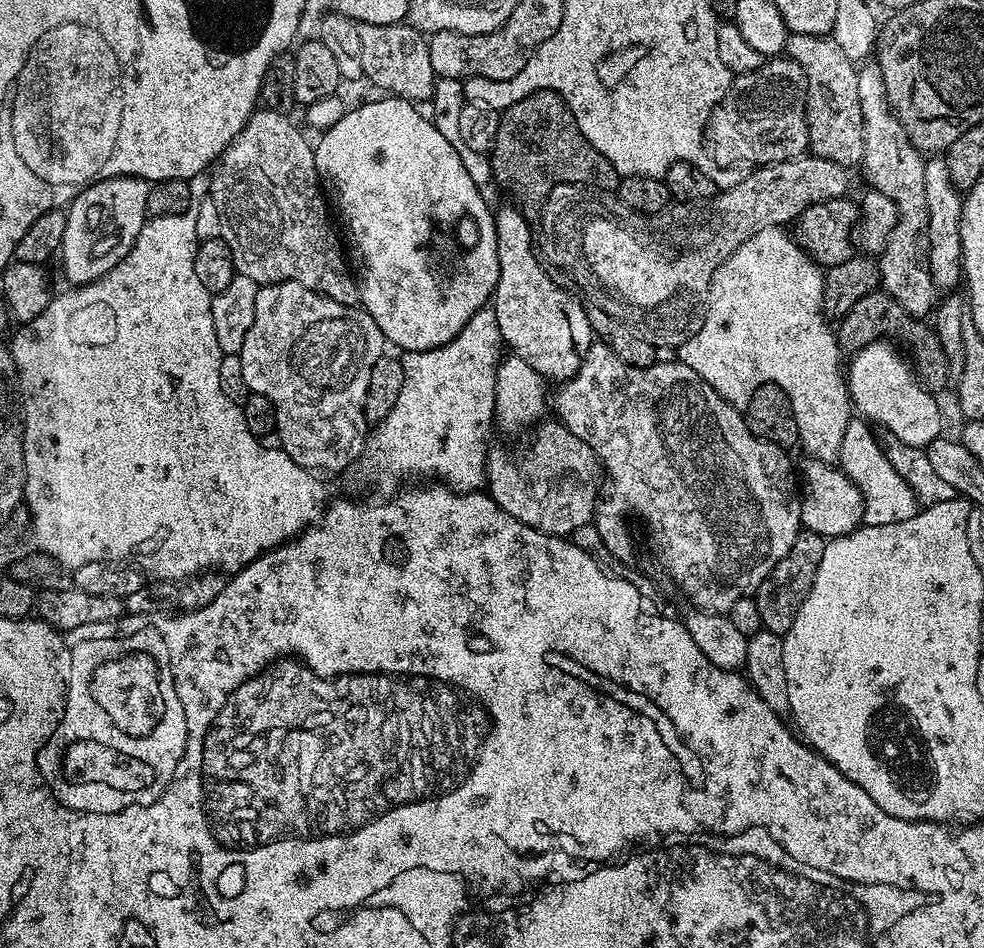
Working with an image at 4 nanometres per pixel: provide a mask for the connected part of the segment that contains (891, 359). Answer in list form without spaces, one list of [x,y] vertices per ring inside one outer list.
[[[887,343],[870,344],[851,357],[852,365],[846,368],[851,405],[864,420],[876,426],[881,424],[887,435],[908,446],[927,449],[942,436],[937,397],[916,379],[913,365],[884,344]]]

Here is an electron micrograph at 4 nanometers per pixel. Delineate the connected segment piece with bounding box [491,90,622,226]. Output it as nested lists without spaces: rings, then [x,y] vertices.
[[[542,90],[526,98],[519,105],[520,128],[516,128],[508,144],[495,145],[492,172],[496,180],[513,196],[515,207],[528,220],[529,225],[539,225],[550,190],[559,184],[586,184],[602,192],[615,193],[622,179],[620,173],[586,142],[574,114],[558,92]]]

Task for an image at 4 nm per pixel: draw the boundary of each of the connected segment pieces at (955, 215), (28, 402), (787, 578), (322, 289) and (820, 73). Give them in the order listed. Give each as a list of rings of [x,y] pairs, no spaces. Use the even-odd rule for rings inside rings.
[[[936,154],[925,159],[926,210],[928,211],[928,261],[932,282],[937,290],[948,288],[962,280],[962,210],[964,196],[961,189],[950,182],[950,170],[946,167],[943,155]]]
[[[189,210],[182,214],[170,214],[169,216],[154,216],[144,221],[142,230],[134,242],[132,249],[113,266],[106,275],[98,278],[89,284],[69,287],[69,292],[53,295],[52,301],[34,318],[29,324],[20,324],[17,327],[16,337],[10,340],[12,357],[16,363],[16,375],[18,377],[18,388],[22,393],[22,431],[24,433],[24,500],[30,517],[31,535],[36,535],[35,547],[47,556],[52,556],[66,569],[74,569],[78,566],[86,566],[86,562],[134,562],[135,567],[147,574],[152,580],[184,580],[188,576],[199,576],[202,572],[209,570],[219,570],[224,574],[235,574],[241,568],[245,568],[250,562],[254,562],[258,557],[269,552],[271,548],[277,548],[279,544],[286,544],[299,536],[305,528],[309,527],[321,515],[325,507],[324,484],[319,475],[309,472],[308,469],[298,466],[290,454],[286,454],[283,448],[273,446],[273,448],[263,448],[261,437],[250,434],[250,426],[246,426],[244,409],[241,405],[230,402],[226,398],[226,393],[222,390],[222,382],[218,382],[218,366],[220,365],[221,351],[218,346],[218,334],[214,334],[214,318],[212,317],[213,293],[202,286],[198,274],[194,271],[194,258],[196,257],[196,213]]]
[[[802,530],[797,534],[794,546],[790,546],[790,554],[786,554],[786,558],[782,558],[782,562],[778,562],[778,566],[774,566],[774,570],[770,570],[767,578],[756,587],[754,599],[764,630],[784,637],[790,626],[794,626],[794,618],[806,594],[810,594],[810,586],[814,586],[818,562],[822,562],[825,543],[825,537]]]
[[[261,107],[253,112],[252,117],[246,122],[246,126],[242,126],[242,130],[230,142],[230,146],[226,146],[226,150],[220,155],[214,167],[211,169],[212,175],[212,192],[210,198],[214,202],[214,206],[218,206],[218,218],[222,222],[222,230],[219,239],[225,240],[230,246],[232,257],[234,258],[234,266],[239,275],[250,278],[258,286],[266,284],[277,284],[278,282],[286,282],[287,280],[296,280],[302,286],[306,286],[310,290],[320,292],[326,298],[330,298],[334,302],[342,302],[351,308],[360,304],[360,285],[357,277],[347,272],[348,264],[344,261],[345,249],[342,247],[342,240],[336,237],[336,232],[332,229],[332,220],[328,217],[328,208],[330,212],[330,204],[326,199],[325,189],[322,187],[320,175],[316,172],[316,154],[313,145],[308,144],[308,140],[292,125],[291,115],[283,112],[275,112],[273,108]]]
[[[810,34],[789,35],[784,47],[787,59],[802,66],[802,74],[806,74],[808,83],[808,146],[811,155],[826,158],[830,162],[838,162],[843,168],[855,169],[864,158],[864,119],[862,118],[862,102],[858,102],[857,65],[846,54],[842,54],[842,46],[833,40],[831,35],[811,36]]]

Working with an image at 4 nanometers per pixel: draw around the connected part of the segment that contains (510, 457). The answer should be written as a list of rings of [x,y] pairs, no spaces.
[[[559,419],[541,420],[532,434],[532,444],[513,452],[508,448],[489,447],[486,491],[510,518],[518,518],[518,522],[547,536],[571,537],[578,526],[593,523],[596,502],[601,495],[601,461],[596,459],[594,450],[590,450],[582,438],[570,434]]]

